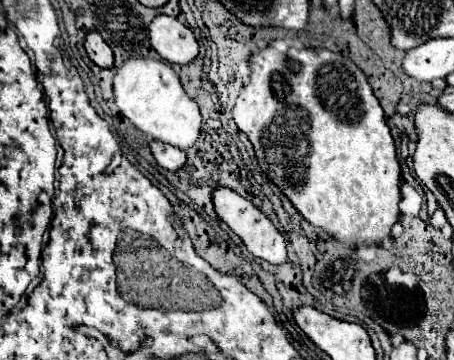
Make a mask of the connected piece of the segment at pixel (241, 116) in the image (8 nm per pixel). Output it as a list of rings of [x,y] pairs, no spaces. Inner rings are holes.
[[[274,46],[262,48],[258,50],[258,54],[252,54],[250,58],[250,82],[240,90],[236,104],[232,108],[232,116],[236,126],[248,136],[248,140],[254,144],[254,152],[256,152],[256,160],[262,166],[264,174],[292,200],[292,204],[296,206],[296,210],[314,226],[324,228],[326,232],[330,232],[332,236],[340,238],[344,242],[344,246],[348,248],[356,248],[358,244],[380,244],[384,238],[390,236],[392,226],[398,222],[398,202],[400,202],[400,164],[396,158],[396,148],[394,148],[394,138],[390,134],[390,128],[384,122],[384,110],[378,104],[378,98],[372,94],[372,88],[364,76],[364,72],[348,58],[330,52],[326,48],[288,48],[286,54],[280,54]],[[292,166],[304,166],[304,170],[300,172],[298,180],[296,176],[292,176]]]

